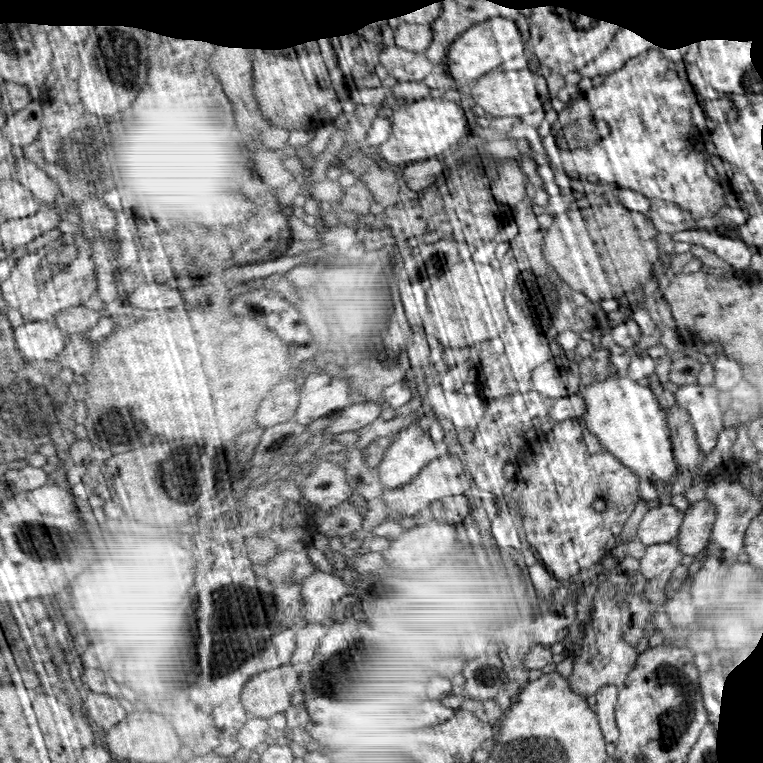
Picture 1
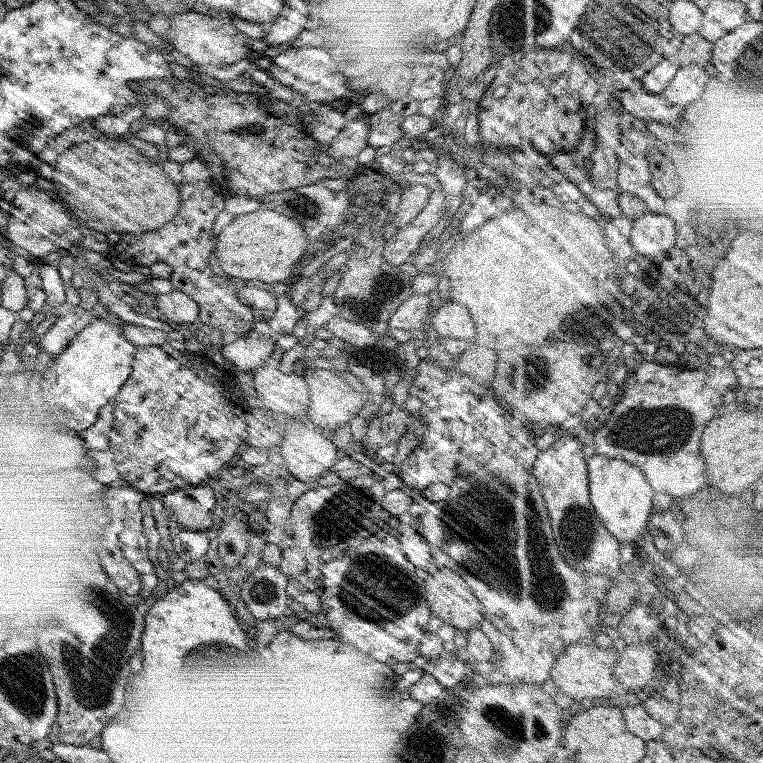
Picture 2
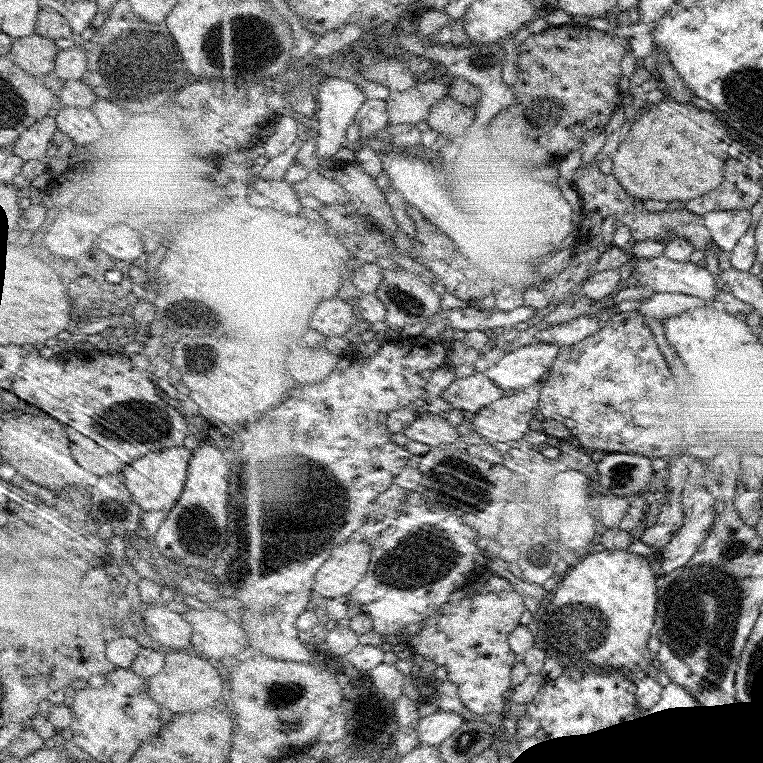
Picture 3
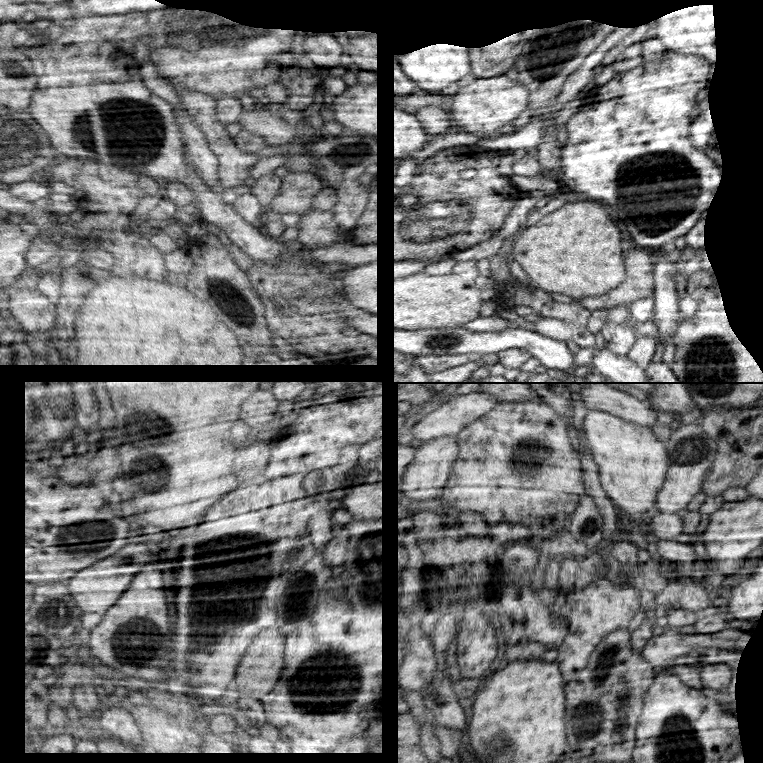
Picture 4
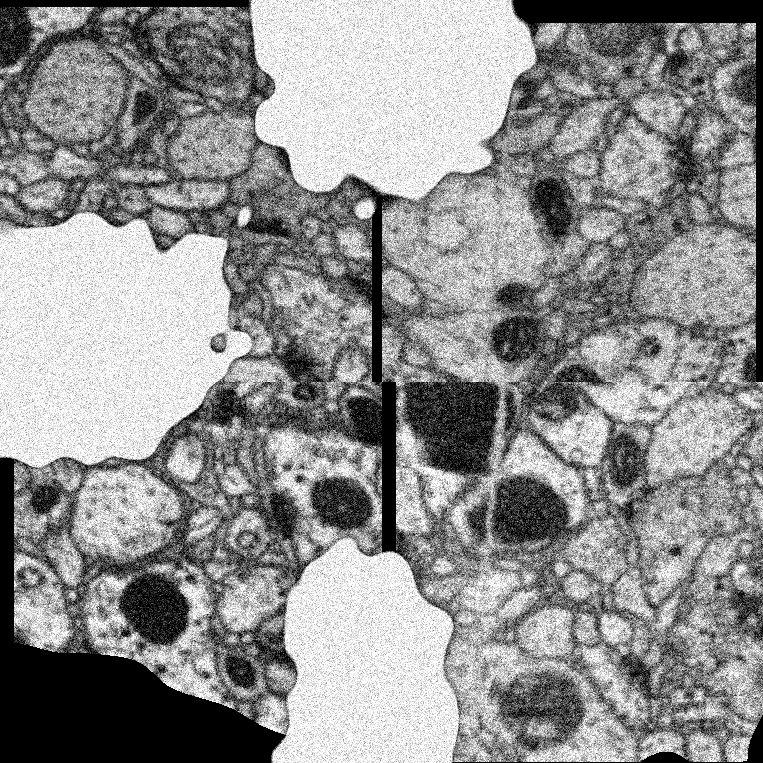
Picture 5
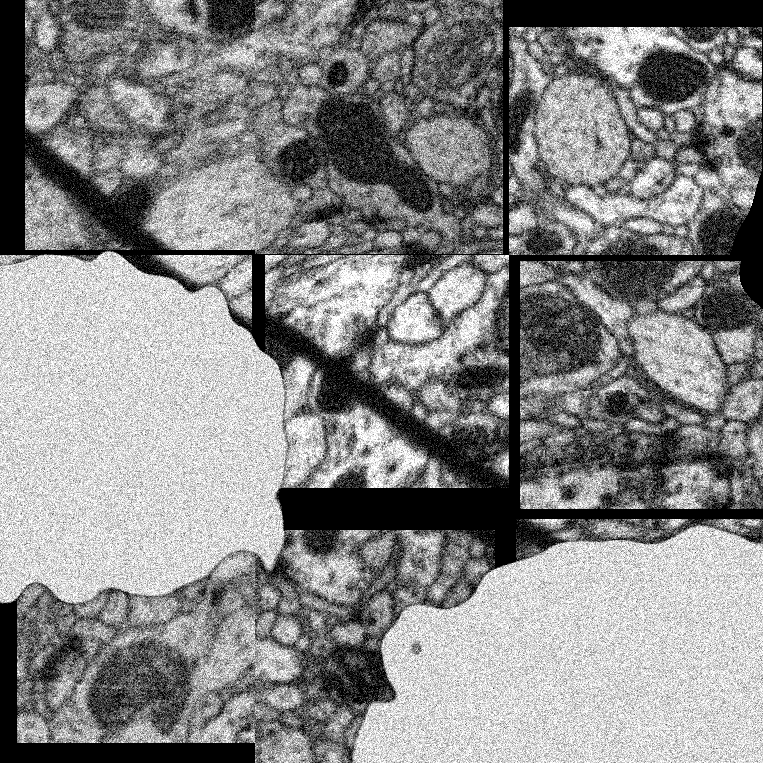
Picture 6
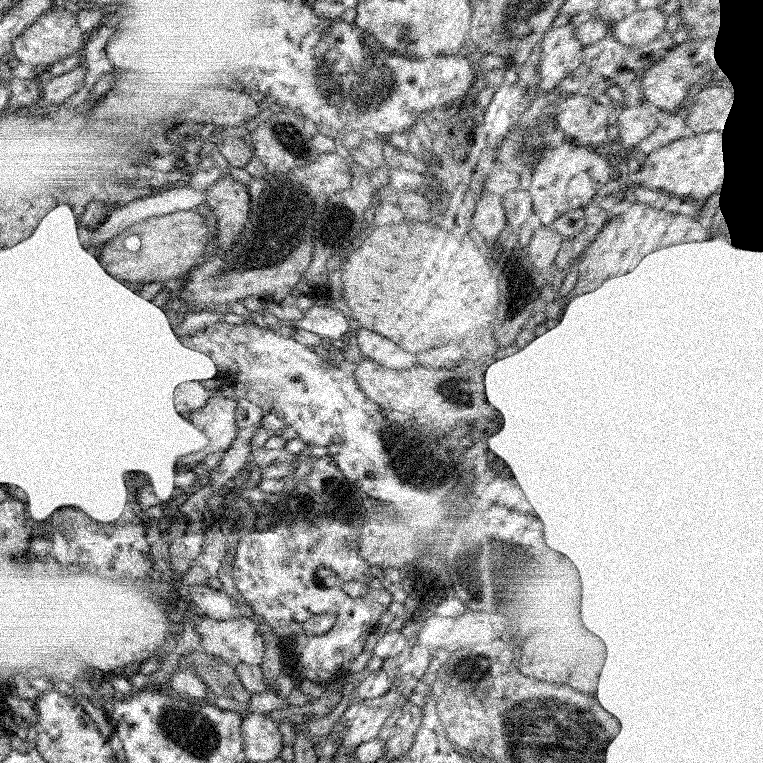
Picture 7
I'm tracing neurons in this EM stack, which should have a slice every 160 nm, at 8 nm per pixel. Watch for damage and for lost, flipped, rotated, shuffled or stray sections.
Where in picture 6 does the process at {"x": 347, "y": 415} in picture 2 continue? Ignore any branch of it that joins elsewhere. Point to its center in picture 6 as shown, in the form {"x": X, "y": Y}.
{"x": 415, "y": 319}

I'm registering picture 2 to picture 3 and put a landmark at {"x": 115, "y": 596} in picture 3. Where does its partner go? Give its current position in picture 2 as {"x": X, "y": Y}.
{"x": 667, "y": 651}

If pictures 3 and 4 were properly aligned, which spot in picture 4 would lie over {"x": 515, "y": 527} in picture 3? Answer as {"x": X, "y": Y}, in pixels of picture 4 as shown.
{"x": 410, "y": 653}

